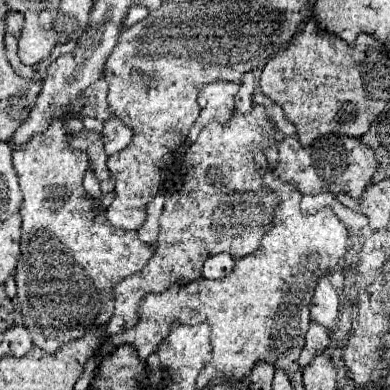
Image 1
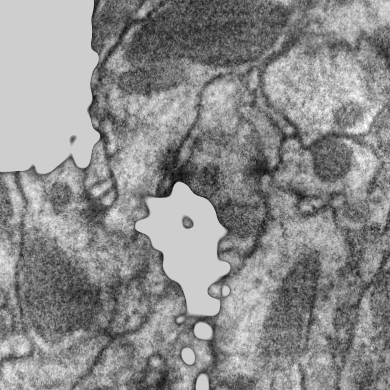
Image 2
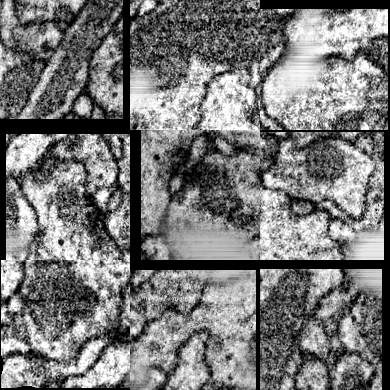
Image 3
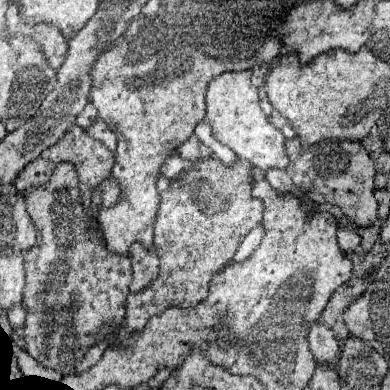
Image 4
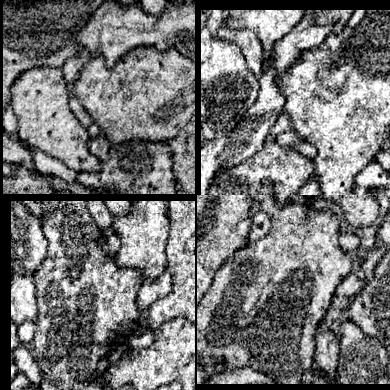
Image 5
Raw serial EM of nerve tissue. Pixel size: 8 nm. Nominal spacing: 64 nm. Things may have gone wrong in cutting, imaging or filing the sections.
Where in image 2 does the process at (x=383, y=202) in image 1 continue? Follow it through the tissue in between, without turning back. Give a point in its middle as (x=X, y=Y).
(x=375, y=214)

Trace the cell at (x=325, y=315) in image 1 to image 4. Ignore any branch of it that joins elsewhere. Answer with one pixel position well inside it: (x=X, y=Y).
(x=324, y=346)

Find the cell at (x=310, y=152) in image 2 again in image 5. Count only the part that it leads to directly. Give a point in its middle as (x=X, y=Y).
(x=139, y=173)

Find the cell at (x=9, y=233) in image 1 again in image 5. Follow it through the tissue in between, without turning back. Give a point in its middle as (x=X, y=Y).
(x=19, y=301)

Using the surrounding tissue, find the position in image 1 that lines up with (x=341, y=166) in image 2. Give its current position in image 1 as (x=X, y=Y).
(x=341, y=166)

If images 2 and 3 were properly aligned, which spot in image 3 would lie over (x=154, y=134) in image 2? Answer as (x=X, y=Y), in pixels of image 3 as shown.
(x=165, y=133)

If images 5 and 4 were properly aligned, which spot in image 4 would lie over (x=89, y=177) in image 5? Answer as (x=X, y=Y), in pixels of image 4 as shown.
(x=281, y=178)

